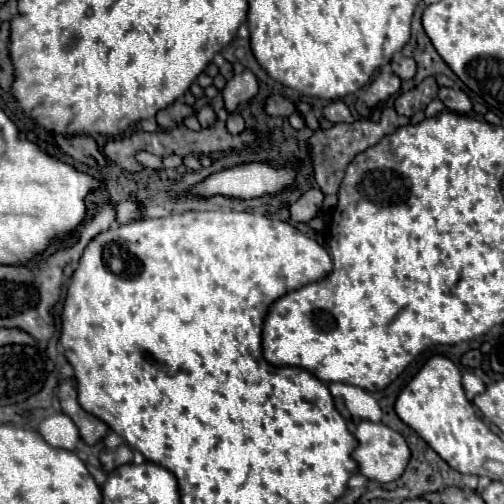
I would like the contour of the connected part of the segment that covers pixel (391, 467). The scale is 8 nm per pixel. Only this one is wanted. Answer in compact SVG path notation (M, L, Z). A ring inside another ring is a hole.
M360 421L360 425L356 427L356 439L358 439L358 447L354 449L352 457L356 459L356 463L360 465L360 473L368 479L376 479L380 483L388 483L398 479L408 461L410 461L410 449L404 441L404 437L396 431L392 431L390 427L386 427L384 423L372 423L372 421Z

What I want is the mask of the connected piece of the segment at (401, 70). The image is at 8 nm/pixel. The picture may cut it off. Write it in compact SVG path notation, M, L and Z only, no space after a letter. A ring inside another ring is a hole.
M398 55L392 59L392 71L400 77L400 79L412 79L416 75L416 61L412 57L404 57L404 55Z

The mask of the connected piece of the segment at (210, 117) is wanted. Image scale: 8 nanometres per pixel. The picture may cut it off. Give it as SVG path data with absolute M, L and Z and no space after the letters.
M210 105L202 107L202 109L196 113L196 117L198 117L198 121L200 121L202 127L210 127L210 125L216 121L216 115L214 115L214 111L212 111Z

